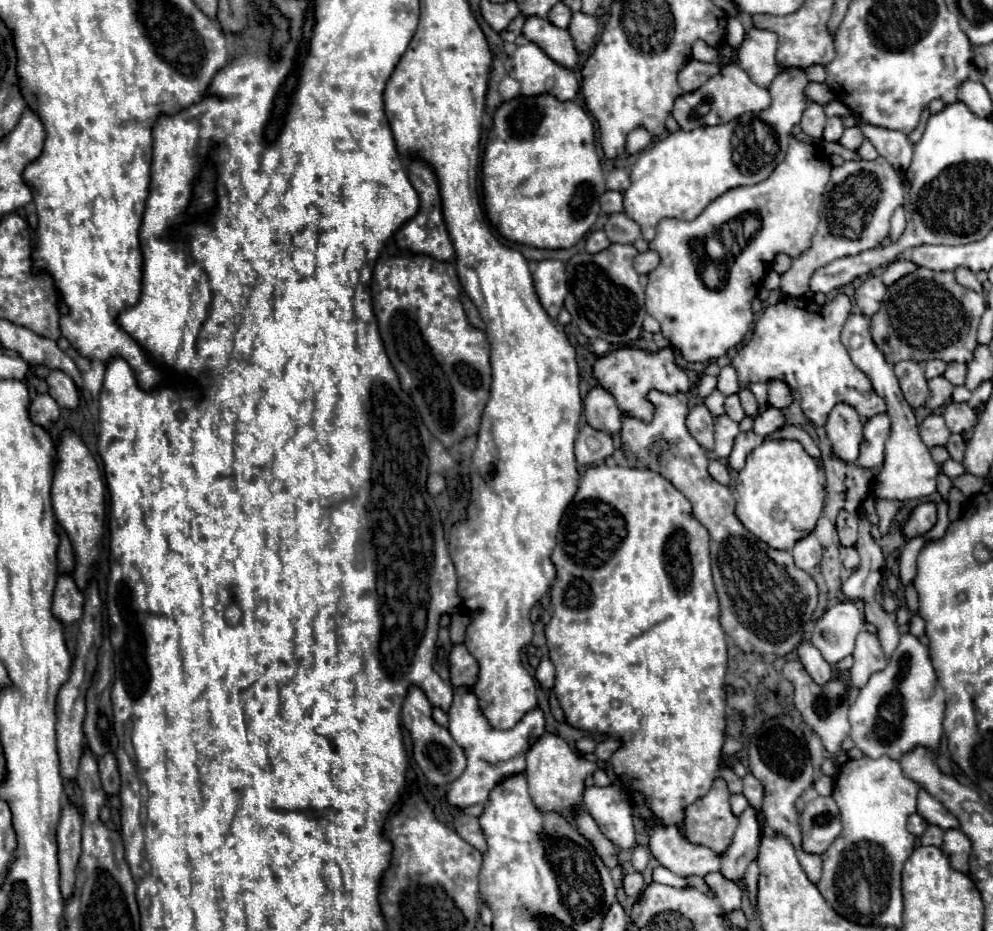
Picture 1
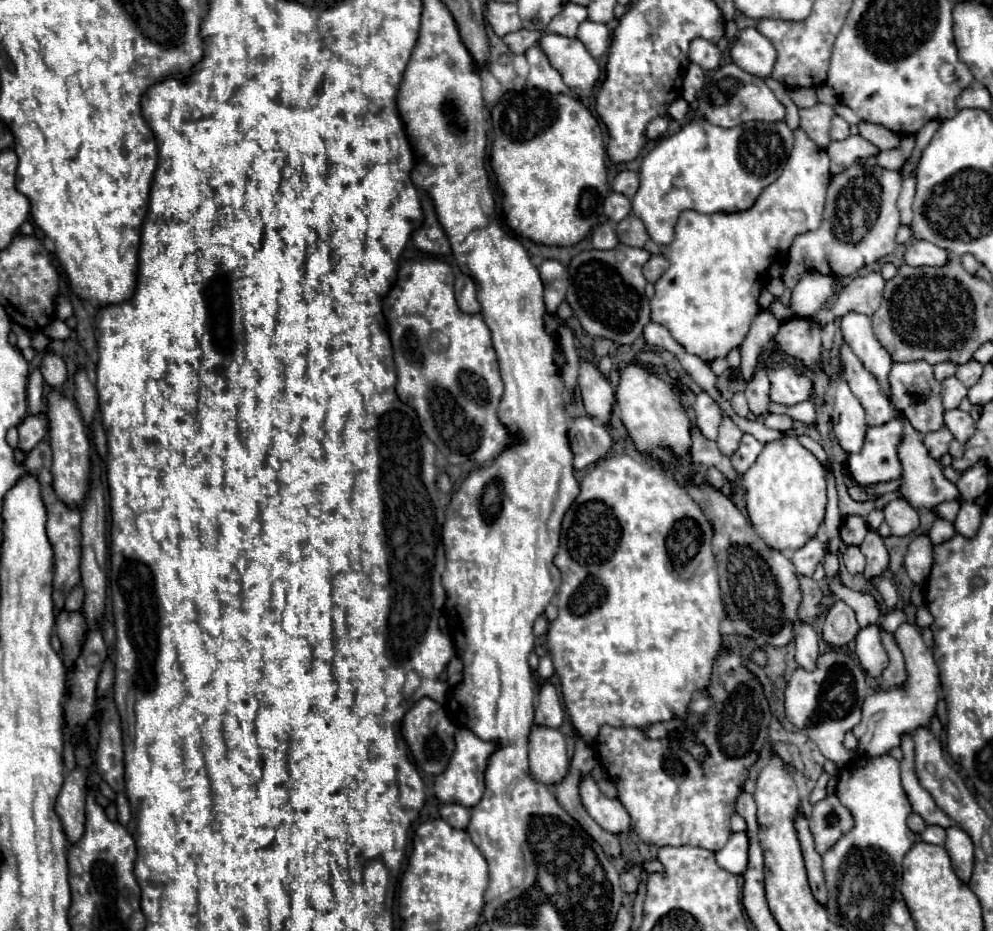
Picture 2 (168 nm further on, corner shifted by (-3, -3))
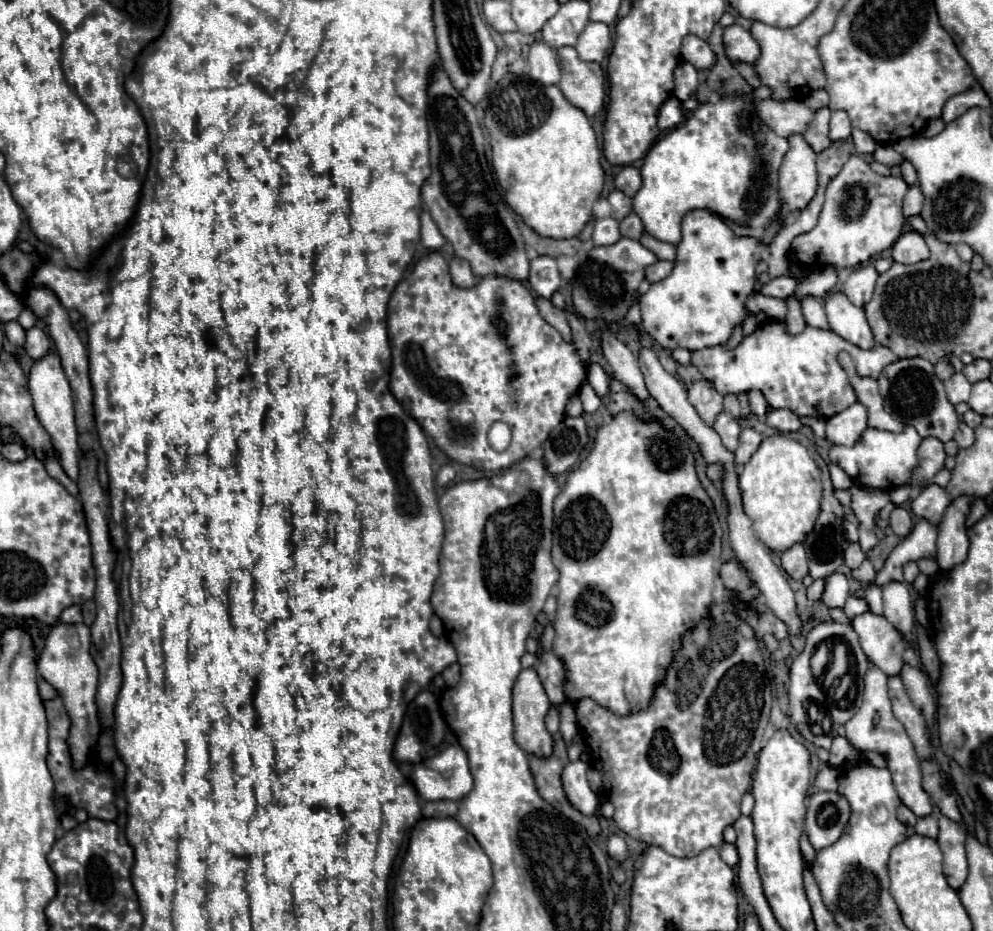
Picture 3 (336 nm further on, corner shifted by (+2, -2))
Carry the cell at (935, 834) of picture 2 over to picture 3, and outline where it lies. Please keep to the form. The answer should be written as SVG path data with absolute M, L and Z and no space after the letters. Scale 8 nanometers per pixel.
M930 814L930 816L924 816L924 818L918 818L914 830L922 836L928 836L928 838L936 838L938 836L938 820Z

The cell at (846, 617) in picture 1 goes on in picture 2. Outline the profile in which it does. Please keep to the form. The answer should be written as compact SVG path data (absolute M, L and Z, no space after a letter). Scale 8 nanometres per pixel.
M835 601L835 605L829 609L823 625L823 641L833 649L843 649L849 641L855 639L855 635L861 631L855 611L843 603Z

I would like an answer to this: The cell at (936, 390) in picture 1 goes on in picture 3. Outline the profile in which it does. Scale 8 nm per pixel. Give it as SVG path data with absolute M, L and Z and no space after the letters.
M954 374L954 378L948 378L948 380L944 382L944 386L946 386L946 394L948 394L948 398L950 398L952 404L968 402L972 384L966 380L964 374Z

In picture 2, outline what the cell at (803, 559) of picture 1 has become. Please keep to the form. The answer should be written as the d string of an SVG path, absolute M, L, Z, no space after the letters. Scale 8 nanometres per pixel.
M809 539L801 549L797 549L791 557L795 569L799 575L807 575L811 577L815 573L815 567L823 561L825 557L825 549L823 549L823 543L819 539Z

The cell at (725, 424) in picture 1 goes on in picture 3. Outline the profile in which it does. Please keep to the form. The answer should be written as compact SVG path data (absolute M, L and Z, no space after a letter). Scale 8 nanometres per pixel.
M726 412L718 414L718 418L716 418L716 422L714 422L712 428L718 432L718 436L722 438L722 444L730 452L734 452L738 448L738 436L740 436L742 428L740 428L738 420L732 414L726 414Z

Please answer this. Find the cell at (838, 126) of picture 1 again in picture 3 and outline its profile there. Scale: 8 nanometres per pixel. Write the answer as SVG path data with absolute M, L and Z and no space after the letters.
M836 110L832 112L832 120L830 120L830 140L838 142L838 140L846 140L850 138L852 132L852 124L850 118L844 110Z

